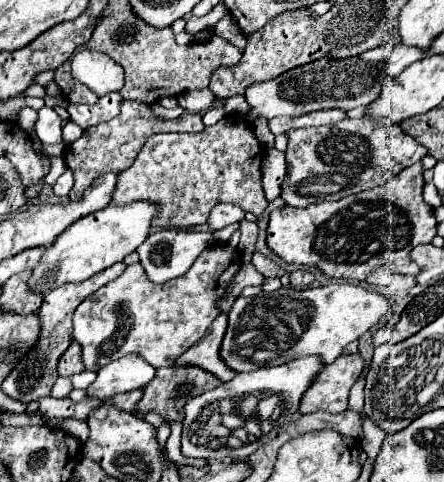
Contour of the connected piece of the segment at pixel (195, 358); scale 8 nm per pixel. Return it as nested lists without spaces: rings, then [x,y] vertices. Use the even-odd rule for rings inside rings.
[[[220,314],[208,328],[206,336],[202,340],[198,340],[192,348],[188,348],[188,352],[184,352],[184,356],[180,356],[180,360],[176,360],[176,364],[196,364],[200,368],[208,368],[208,372],[212,372],[214,376],[218,376],[224,382],[232,380],[236,376],[236,372],[220,356],[226,326],[228,326],[228,320],[224,318],[224,314]]]

